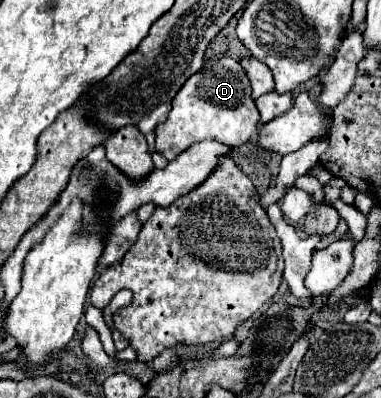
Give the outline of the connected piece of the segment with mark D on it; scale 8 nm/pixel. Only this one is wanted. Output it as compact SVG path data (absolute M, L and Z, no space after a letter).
M223 56L205 62L177 92L167 120L155 128L155 150L167 160L173 160L179 152L201 140L215 140L229 148L241 148L259 126L259 110L251 98L251 84L245 70L237 60Z

